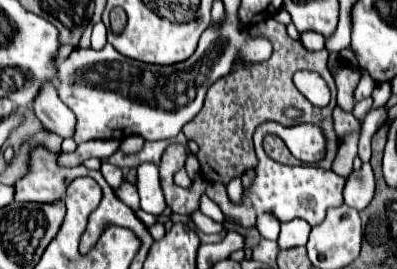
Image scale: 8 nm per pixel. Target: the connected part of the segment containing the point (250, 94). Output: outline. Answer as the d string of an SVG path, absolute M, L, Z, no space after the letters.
M261 21L259 25L251 27L249 33L253 37L265 37L273 45L273 55L263 63L235 63L235 69L217 79L217 83L211 85L205 97L205 105L193 121L189 121L183 129L187 139L193 139L199 145L197 159L201 163L201 175L209 183L223 183L227 185L231 177L241 177L247 169L257 166L258 159L253 149L253 133L255 129L265 121L277 121L283 125L293 125L291 119L283 117L285 107L297 107L303 109L305 115L331 115L335 107L335 91L333 99L327 107L315 107L311 105L301 91L293 85L293 73L295 71L315 71L333 87L333 77L327 69L327 57L329 53L323 51L305 51L305 47L291 39L285 31L285 25L279 21Z

